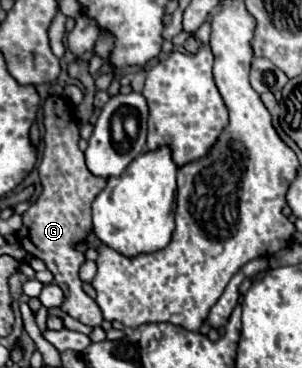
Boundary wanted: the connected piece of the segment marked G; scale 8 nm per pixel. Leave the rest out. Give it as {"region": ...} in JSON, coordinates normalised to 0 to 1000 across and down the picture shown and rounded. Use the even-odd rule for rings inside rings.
{"region":[[[169,261],[149,277],[149,370],[129,478],[142,522],[123,549],[76,582],[76,614],[56,630],[70,668],[116,701],[136,701],[175,739],[182,766],[215,793],[209,848],[275,880],[328,886],[341,875],[334,837],[308,810],[275,793],[262,728],[281,717],[281,690],[248,679],[248,663],[301,636],[301,554],[354,500],[341,484],[315,484],[288,451],[275,413],[262,408],[262,348],[235,304],[235,283],[215,266]]]}

